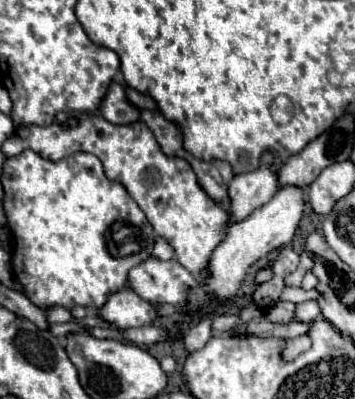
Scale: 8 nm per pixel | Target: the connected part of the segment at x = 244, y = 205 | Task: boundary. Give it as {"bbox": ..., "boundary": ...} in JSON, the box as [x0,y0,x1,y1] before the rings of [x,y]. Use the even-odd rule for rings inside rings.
{"bbox":[228,154,278,224],"boundary":[[[264,154],[258,170],[234,176],[234,180],[228,186],[230,192],[228,224],[246,220],[254,210],[258,210],[258,206],[264,206],[266,202],[270,202],[270,198],[274,198],[274,194],[278,192],[278,178],[276,172],[270,170],[270,164],[272,156]]]}

